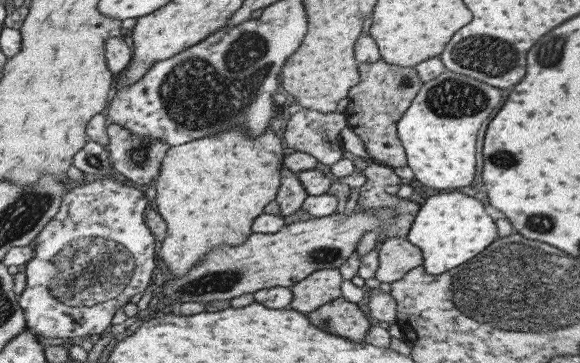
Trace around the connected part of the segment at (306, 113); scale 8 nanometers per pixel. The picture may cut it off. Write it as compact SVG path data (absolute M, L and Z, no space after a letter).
M304 109L296 112L290 120L288 126L284 130L284 142L288 148L298 152L308 154L318 163L322 165L332 166L334 163L342 160L345 157L345 151L340 137L340 132L348 125L346 115L338 113L337 111L332 114L322 114L316 110Z

